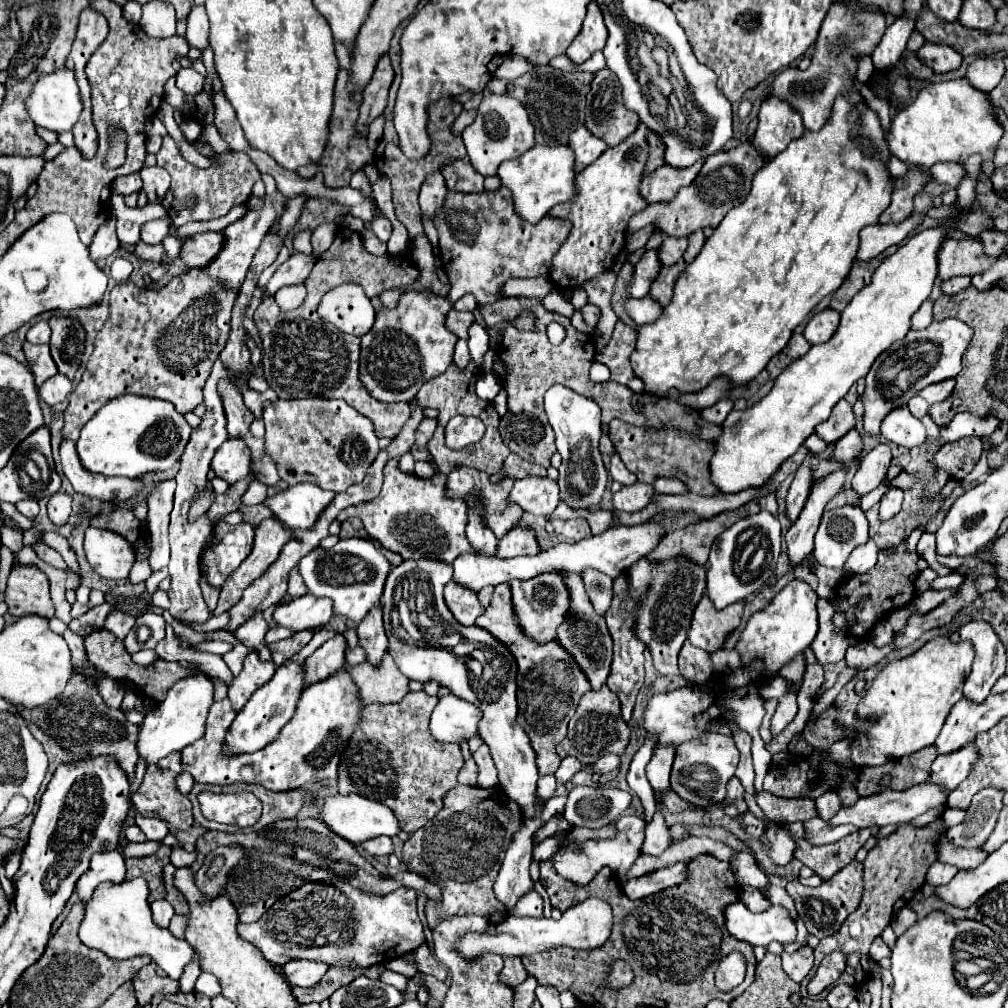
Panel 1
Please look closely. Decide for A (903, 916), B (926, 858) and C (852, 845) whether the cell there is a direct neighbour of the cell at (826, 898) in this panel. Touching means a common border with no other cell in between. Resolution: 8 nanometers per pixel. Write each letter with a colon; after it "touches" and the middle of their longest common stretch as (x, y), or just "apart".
A: apart
B: touches (854, 909)
C: touches (839, 870)

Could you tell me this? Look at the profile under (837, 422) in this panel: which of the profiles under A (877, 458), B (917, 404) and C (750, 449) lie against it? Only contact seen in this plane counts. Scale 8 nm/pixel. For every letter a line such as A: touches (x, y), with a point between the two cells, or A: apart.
A: apart
B: apart
C: touches (830, 414)

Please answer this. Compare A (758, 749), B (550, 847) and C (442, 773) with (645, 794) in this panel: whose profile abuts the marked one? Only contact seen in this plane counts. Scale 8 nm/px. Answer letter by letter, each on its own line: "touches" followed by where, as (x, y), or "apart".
A: touches (654, 740)
B: apart
C: apart

